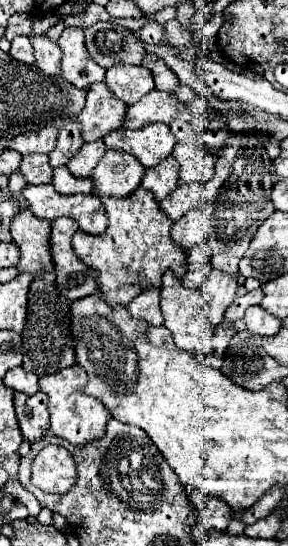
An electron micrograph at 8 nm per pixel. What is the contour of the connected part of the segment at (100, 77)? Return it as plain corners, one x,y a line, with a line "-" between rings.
66,27
58,41
62,49
62,77
70,81
74,87
84,89
90,83
104,81
106,69
102,69
86,51
84,29
82,27

